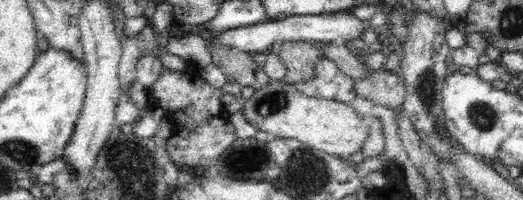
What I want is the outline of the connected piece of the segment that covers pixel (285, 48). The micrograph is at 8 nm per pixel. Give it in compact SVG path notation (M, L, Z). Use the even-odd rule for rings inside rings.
M281 42L279 57L287 68L286 83L307 81L315 74L316 61L321 58L321 51L310 42Z

